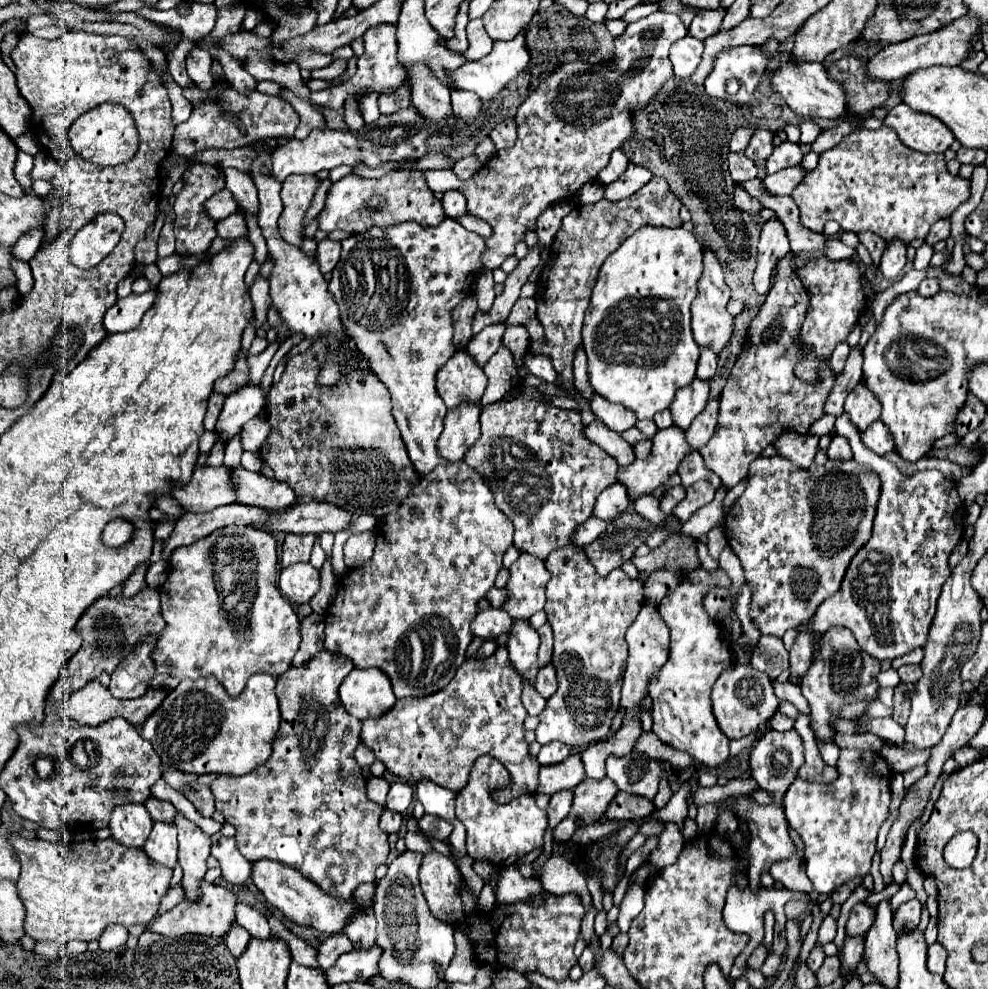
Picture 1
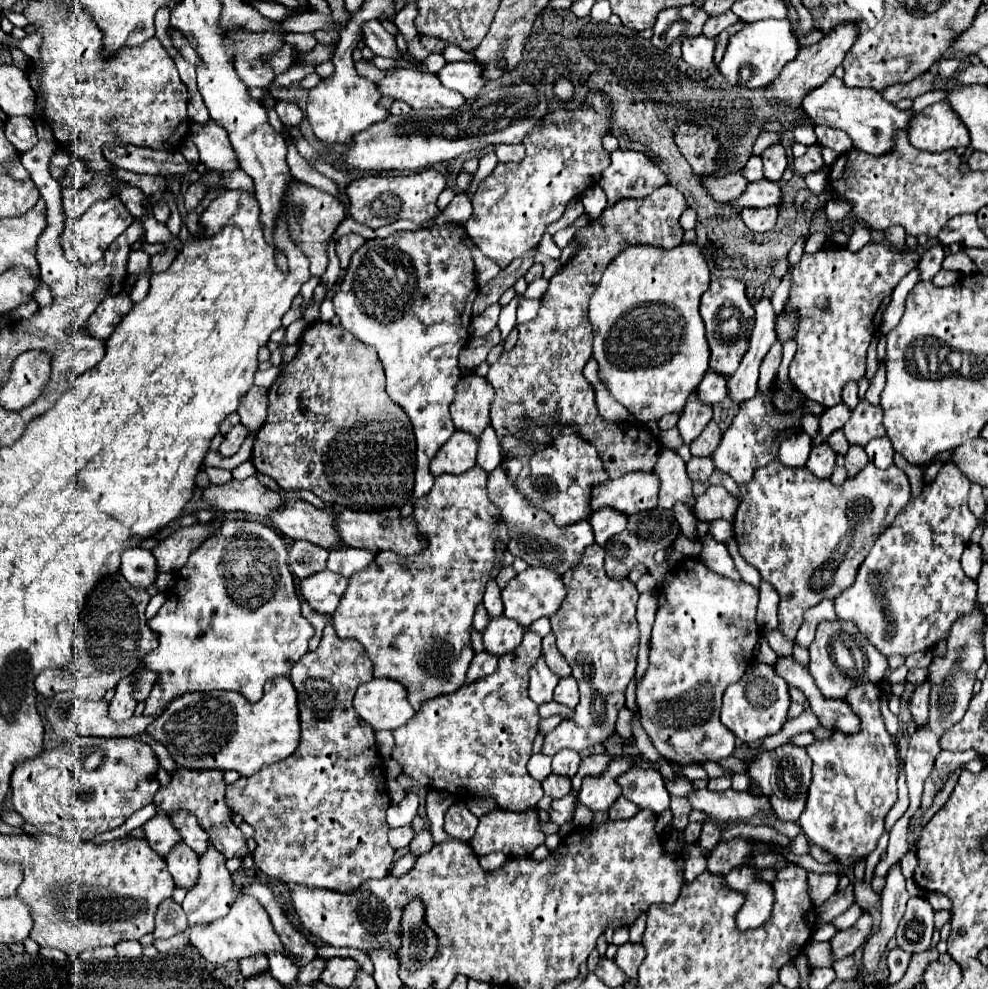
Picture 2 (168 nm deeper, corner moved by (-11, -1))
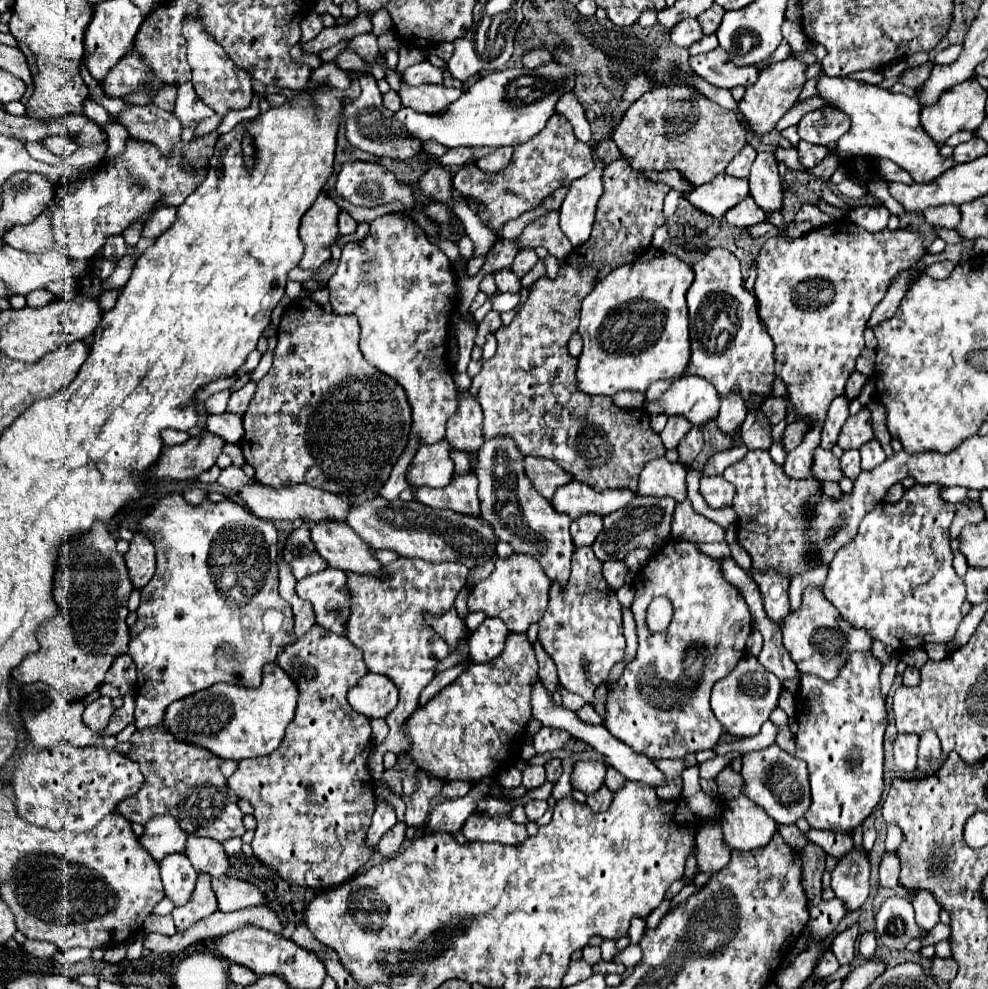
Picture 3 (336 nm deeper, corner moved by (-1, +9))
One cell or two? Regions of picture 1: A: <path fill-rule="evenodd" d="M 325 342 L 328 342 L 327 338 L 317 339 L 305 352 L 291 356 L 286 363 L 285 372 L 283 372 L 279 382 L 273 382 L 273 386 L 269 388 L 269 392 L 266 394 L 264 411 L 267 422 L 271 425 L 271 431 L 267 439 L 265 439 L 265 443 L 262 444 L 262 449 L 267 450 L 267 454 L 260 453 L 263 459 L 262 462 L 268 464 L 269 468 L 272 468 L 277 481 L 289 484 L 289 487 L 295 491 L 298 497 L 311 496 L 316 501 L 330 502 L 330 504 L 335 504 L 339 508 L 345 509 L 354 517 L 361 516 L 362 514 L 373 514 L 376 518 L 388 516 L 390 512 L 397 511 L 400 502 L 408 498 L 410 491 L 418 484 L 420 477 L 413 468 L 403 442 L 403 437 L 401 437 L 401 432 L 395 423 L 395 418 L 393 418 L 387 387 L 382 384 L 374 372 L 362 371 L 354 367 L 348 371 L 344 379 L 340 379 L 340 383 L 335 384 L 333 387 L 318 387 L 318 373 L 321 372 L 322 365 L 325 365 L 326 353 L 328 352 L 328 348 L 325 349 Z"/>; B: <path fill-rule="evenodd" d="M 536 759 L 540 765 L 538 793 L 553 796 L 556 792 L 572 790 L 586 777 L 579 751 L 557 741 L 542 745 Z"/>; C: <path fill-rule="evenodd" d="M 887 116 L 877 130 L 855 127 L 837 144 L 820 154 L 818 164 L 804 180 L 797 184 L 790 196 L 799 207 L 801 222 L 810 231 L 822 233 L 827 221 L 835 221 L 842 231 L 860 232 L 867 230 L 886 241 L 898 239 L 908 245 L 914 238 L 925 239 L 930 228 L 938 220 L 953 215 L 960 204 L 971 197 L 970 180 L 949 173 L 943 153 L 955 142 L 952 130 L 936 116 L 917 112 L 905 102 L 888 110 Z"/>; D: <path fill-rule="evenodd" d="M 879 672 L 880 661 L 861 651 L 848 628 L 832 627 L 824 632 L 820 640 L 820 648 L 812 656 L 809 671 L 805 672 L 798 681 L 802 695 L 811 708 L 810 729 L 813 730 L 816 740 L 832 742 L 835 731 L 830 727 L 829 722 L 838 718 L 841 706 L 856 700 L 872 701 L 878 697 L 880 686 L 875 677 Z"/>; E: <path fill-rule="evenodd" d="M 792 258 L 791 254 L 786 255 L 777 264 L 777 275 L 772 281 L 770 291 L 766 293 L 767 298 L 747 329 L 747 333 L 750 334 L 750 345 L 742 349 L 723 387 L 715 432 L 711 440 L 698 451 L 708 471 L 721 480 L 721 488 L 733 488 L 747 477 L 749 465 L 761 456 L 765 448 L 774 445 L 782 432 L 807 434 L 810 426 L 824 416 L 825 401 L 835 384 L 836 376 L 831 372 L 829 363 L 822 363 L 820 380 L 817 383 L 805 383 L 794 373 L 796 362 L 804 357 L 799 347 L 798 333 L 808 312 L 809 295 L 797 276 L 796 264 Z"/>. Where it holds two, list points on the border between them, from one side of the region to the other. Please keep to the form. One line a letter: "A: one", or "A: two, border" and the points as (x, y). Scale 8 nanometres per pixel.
A: one
B: two, border (573, 751), (563, 761), (540, 765)
C: two, border (884, 125), (892, 127), (898, 137), (912, 149), (923, 152), (942, 153)
D: one
E: one

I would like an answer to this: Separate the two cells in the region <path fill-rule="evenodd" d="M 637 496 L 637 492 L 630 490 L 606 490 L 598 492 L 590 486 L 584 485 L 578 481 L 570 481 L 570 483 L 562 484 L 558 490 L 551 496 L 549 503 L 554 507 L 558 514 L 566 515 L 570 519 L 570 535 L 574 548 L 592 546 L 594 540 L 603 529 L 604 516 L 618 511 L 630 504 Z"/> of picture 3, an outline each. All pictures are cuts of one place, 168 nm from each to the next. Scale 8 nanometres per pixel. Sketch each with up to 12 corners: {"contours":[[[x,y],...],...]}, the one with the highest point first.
{"contours":[[[578,481],[562,484],[549,503],[570,522],[604,516],[637,492],[598,492]],[[601,515],[571,522],[574,548],[592,546],[602,529]]]}

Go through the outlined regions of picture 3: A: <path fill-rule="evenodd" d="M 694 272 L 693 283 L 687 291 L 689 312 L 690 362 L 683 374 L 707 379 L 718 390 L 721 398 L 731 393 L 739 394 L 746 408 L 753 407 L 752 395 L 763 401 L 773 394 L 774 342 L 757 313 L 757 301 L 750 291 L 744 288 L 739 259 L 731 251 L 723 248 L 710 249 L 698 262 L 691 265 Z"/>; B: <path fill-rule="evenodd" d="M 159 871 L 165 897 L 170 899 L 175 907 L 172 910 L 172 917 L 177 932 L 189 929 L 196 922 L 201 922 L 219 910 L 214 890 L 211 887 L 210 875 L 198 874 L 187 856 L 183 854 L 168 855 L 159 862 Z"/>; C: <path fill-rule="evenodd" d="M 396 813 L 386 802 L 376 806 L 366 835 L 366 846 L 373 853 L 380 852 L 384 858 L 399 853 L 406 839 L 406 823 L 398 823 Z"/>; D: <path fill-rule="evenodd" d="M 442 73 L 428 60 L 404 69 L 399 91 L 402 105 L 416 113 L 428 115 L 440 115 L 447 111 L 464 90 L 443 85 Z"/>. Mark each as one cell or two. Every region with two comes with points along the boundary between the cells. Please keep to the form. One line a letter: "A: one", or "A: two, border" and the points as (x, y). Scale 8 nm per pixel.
A: one
B: two, border (199, 874), (188, 901), (175, 908)
C: two, border (396, 821), (379, 839), (377, 843), (379, 850)
D: two, border (402, 82), (411, 86), (423, 85), (425, 83), (441, 84)

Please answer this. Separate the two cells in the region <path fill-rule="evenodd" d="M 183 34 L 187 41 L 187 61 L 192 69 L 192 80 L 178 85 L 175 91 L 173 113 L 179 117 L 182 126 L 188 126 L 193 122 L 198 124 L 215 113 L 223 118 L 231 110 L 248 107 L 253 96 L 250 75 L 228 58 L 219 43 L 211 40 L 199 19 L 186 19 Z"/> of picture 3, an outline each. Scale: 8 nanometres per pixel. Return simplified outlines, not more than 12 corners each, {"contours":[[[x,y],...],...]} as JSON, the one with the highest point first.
{"contours":[[[199,19],[183,34],[191,83],[222,118],[248,107],[250,75]],[[191,81],[177,86],[173,113],[182,126],[215,114]]]}

